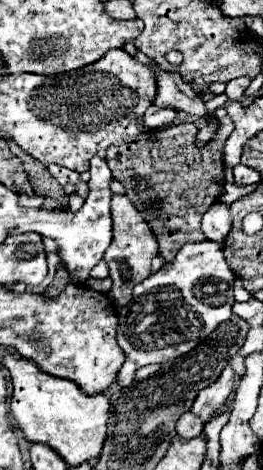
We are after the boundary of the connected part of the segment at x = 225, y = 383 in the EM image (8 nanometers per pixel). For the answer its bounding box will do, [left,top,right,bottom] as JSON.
[192,363,236,423]

